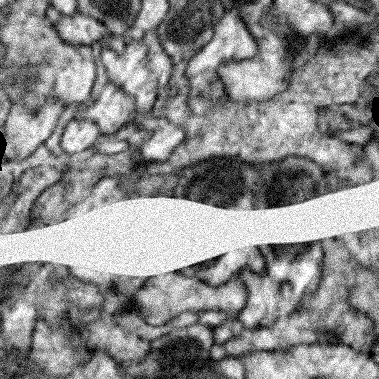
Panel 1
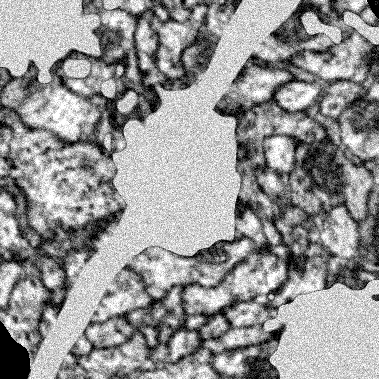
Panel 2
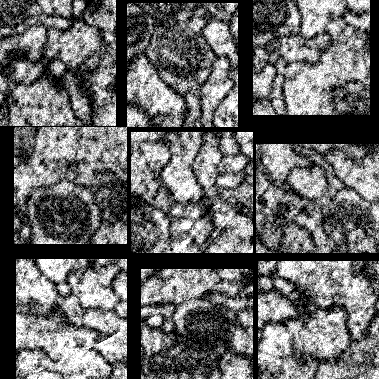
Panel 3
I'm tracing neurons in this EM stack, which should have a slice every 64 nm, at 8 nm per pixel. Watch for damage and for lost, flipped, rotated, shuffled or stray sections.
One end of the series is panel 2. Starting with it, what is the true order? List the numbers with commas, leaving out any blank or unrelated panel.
2, 1, 3

